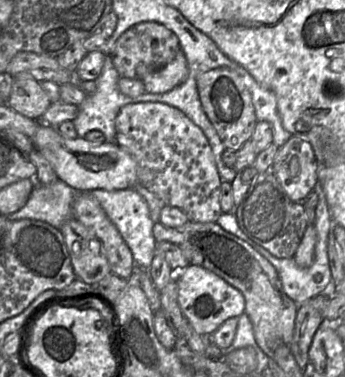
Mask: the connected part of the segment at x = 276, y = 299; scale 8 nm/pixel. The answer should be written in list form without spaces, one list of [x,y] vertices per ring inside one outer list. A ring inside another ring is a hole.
[[[189,221],[179,228],[165,227],[161,222],[156,222],[153,236],[157,242],[178,245],[191,265],[215,273],[243,294],[245,313],[252,323],[255,340],[268,357],[273,355],[278,346],[290,346],[298,305],[284,293],[275,267],[259,252],[213,222]]]

